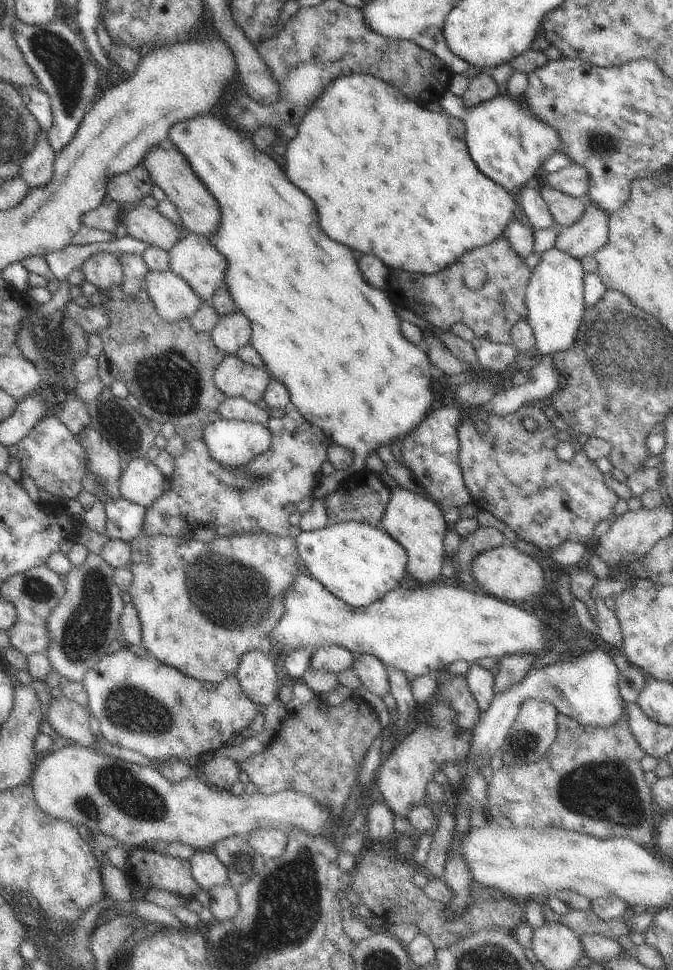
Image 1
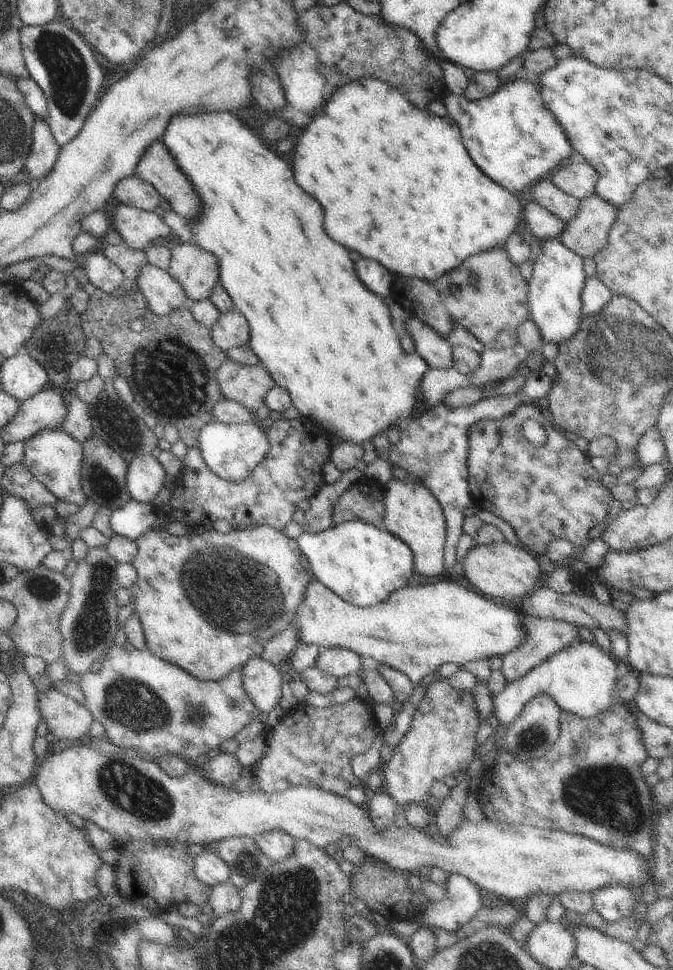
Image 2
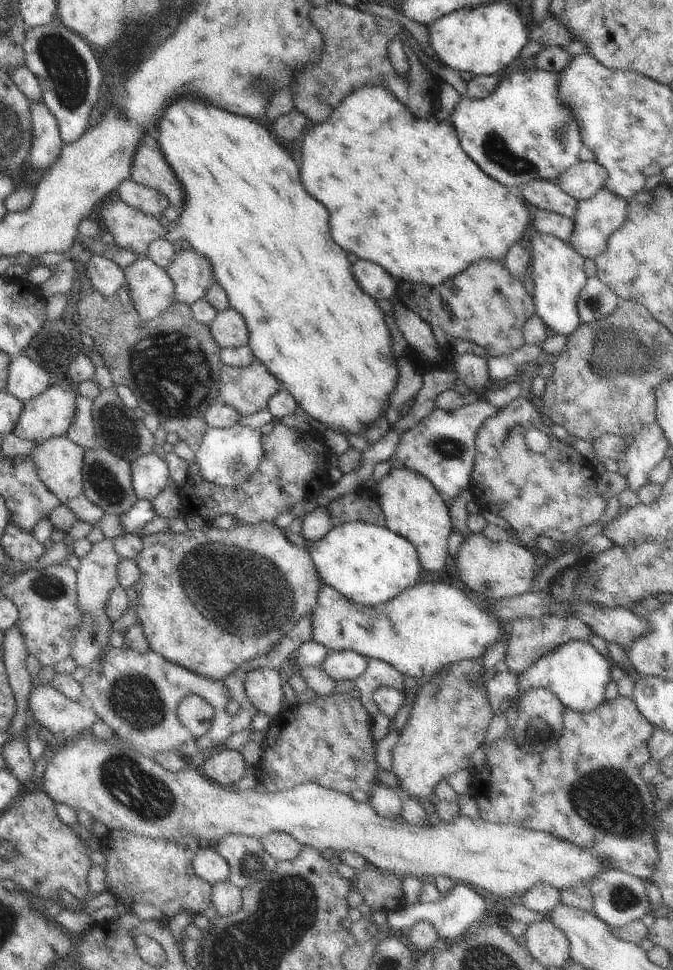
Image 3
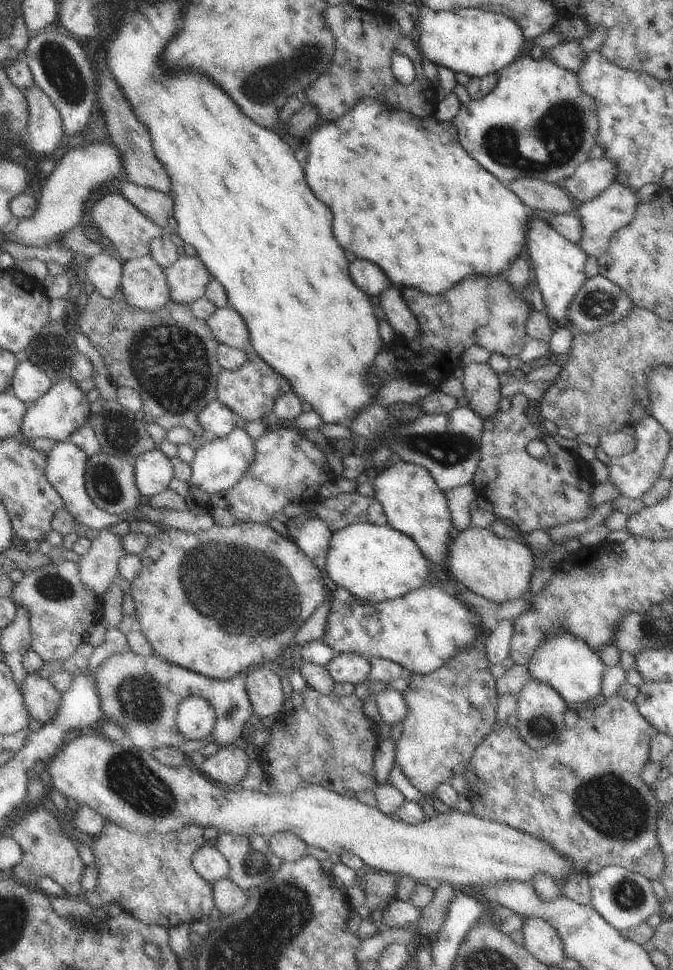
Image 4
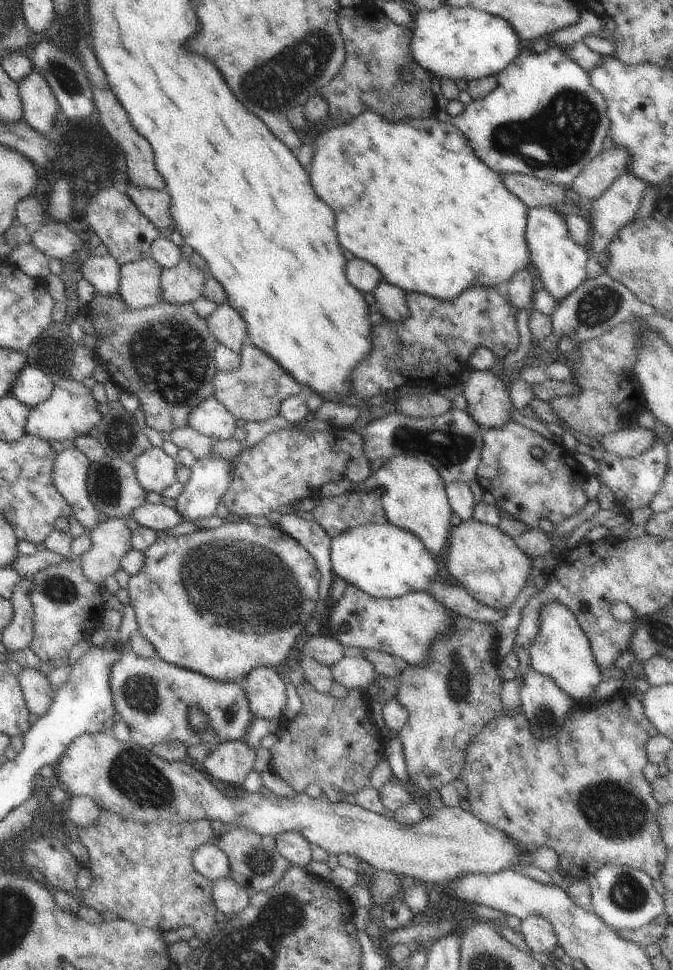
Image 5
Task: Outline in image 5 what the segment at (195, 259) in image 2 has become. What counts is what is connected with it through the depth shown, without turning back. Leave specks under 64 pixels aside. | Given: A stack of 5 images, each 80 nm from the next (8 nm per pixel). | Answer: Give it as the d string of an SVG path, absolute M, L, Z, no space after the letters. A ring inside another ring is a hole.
M183 256L177 265L162 271L163 300L173 305L193 303L203 296L208 275L196 267L190 258Z

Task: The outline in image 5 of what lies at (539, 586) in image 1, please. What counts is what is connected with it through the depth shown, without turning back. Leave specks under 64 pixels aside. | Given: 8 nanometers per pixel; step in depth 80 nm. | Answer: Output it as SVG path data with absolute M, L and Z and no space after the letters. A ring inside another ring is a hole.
M473 516L455 522L446 555L449 573L460 582L466 592L498 612L508 610L517 599L526 586L532 566L531 558L498 525L478 522Z

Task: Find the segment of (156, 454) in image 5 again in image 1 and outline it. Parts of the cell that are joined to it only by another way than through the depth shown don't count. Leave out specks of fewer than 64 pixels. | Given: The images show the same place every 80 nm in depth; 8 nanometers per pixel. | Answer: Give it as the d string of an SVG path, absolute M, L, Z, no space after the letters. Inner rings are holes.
M148 457L131 460L120 477L122 497L143 507L152 506L167 487L168 479Z

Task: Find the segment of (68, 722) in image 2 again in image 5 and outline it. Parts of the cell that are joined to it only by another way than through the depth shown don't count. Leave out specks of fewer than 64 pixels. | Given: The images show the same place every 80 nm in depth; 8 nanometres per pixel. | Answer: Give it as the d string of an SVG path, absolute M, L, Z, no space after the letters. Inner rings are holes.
M15 668L20 683L26 708L39 718L49 709L55 690L50 686L46 675L38 669Z

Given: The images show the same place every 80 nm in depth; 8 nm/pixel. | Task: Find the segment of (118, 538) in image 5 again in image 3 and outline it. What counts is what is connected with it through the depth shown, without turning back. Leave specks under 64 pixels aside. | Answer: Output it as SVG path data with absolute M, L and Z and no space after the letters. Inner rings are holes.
M104 537L104 540L91 545L86 556L80 559L77 572L77 597L81 611L85 612L85 621L75 633L75 641L71 657L75 659L78 666L91 668L103 656L103 653L110 647L109 636L114 630L114 623L106 614L106 606L109 601L109 594L119 584L117 579L118 563L121 556L116 552L115 539Z

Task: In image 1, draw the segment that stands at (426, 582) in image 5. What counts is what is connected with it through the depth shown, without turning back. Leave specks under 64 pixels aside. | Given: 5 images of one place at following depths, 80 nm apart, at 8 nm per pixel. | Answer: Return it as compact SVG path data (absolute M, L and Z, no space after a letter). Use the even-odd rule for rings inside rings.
M346 521L315 531L302 531L297 549L309 573L334 596L353 607L367 607L398 588L407 573L406 549L380 527Z

